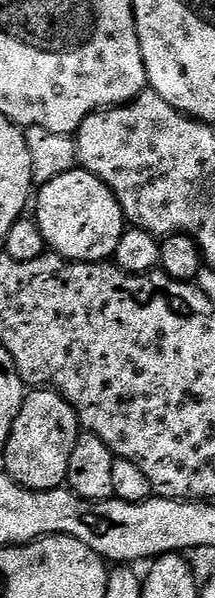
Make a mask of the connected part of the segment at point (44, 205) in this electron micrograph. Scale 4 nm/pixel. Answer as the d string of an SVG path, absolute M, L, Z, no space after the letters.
M80 167L51 179L35 193L37 213L35 220L43 231L46 246L66 261L108 262L119 247L119 239L125 234L127 222L115 195L100 181Z

